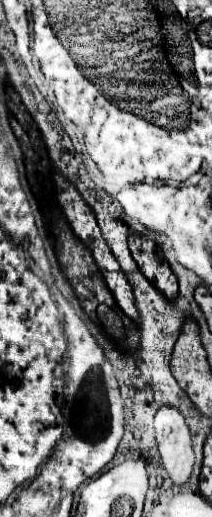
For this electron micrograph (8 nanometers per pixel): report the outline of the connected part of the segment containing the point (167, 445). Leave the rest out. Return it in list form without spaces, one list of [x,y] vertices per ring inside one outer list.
[[[163,405],[155,415],[155,431],[157,431],[157,447],[165,465],[165,471],[173,479],[173,483],[187,483],[195,455],[191,443],[191,431],[185,423],[183,413],[177,407]]]

